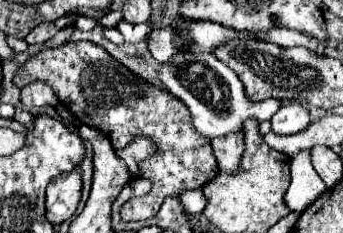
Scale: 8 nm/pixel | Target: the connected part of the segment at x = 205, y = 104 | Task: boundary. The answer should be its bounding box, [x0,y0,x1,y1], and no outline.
[159,53,283,139]

